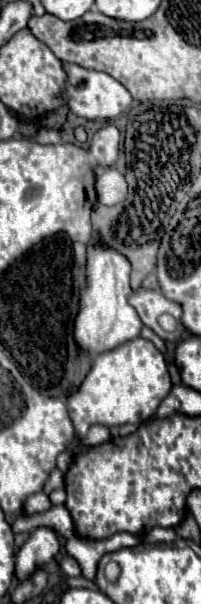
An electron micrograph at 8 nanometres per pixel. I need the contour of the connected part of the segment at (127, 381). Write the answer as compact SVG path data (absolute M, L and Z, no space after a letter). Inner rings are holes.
M136 337L136 339L116 347L114 351L100 353L94 357L92 369L86 375L80 389L68 397L68 411L70 411L70 419L74 423L76 435L84 437L88 427L94 423L100 423L104 427L116 427L116 425L136 423L136 415L140 419L148 419L156 413L156 407L162 403L164 395L168 395L170 389L172 389L172 381L170 381L170 373L168 373L164 355L160 351L156 351L156 345L152 341L148 341L144 337Z

